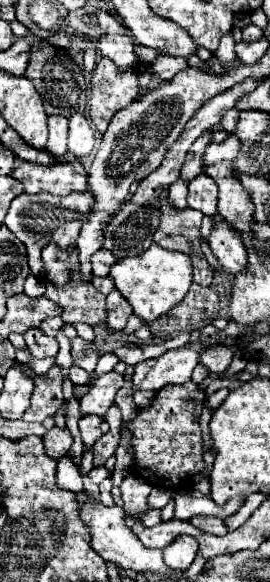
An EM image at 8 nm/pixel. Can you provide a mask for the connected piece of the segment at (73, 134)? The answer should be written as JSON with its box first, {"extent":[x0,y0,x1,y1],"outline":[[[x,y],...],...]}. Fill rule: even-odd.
{"extent":[68,114,94,158],"outline":[[[82,114],[70,116],[70,134],[68,134],[68,150],[76,158],[84,158],[94,148],[94,132],[88,120]]]}

